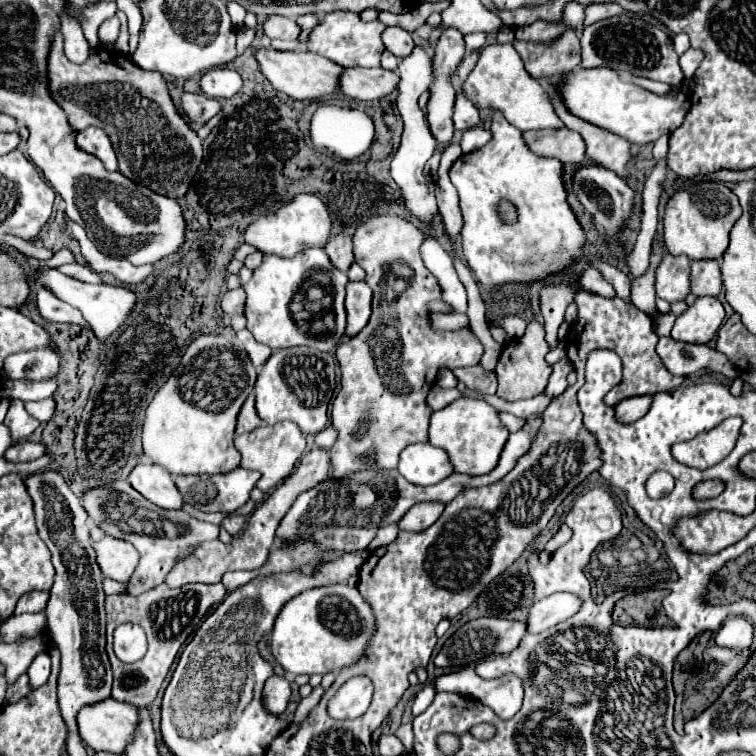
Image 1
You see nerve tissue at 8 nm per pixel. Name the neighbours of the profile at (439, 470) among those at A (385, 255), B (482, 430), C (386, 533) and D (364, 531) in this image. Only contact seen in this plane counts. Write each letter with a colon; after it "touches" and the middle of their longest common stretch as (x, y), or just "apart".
A: touches (405, 447)
B: touches (445, 453)
C: apart
D: touches (421, 485)

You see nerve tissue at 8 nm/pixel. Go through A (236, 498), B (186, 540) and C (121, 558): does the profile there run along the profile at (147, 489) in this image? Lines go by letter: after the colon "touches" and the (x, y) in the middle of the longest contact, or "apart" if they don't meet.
A: touches (178, 489)
B: touches (148, 499)
C: apart

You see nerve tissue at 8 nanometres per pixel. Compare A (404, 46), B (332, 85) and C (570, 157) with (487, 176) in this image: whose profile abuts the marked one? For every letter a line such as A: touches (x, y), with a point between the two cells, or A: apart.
A: apart
B: apart
C: touches (539, 154)

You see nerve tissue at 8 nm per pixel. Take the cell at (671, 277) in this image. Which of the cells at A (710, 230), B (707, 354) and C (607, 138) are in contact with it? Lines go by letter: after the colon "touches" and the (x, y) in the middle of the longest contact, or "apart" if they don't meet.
A: touches (680, 255)
B: apart
C: apart

